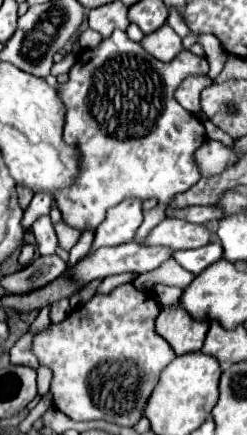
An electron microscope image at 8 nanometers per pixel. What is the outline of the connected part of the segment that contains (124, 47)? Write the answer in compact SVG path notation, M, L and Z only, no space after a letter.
M114 31L110 37L94 49L78 53L74 67L70 69L70 81L60 87L60 97L66 105L64 141L74 145L80 153L78 175L66 189L56 189L54 199L62 211L62 219L80 231L96 229L104 219L106 211L126 197L158 199L158 205L168 207L174 195L190 189L200 179L196 165L196 149L206 141L202 121L190 111L178 105L174 93L178 85L192 75L208 75L210 65L206 57L198 57L190 51L182 51L168 63L158 61L142 49L140 43L128 39L126 31Z

